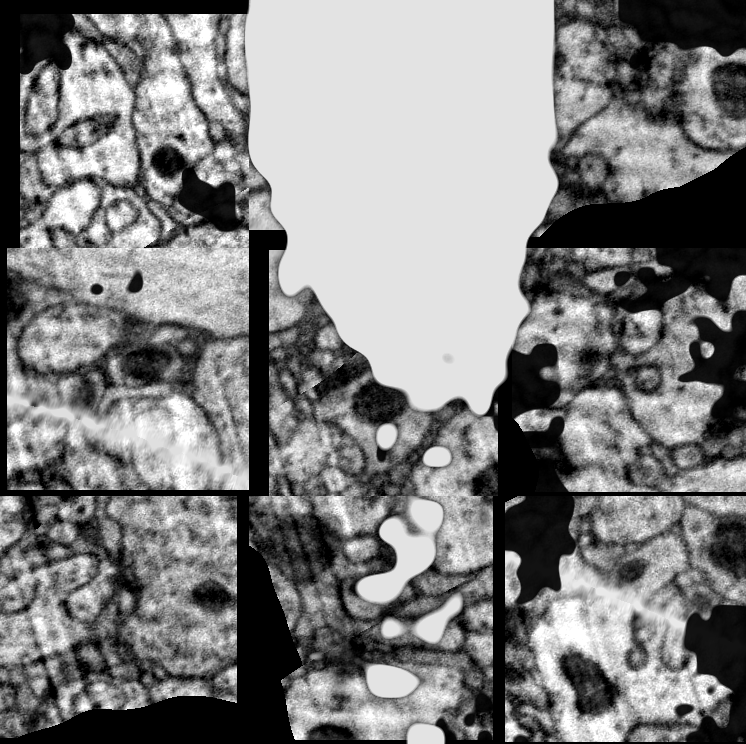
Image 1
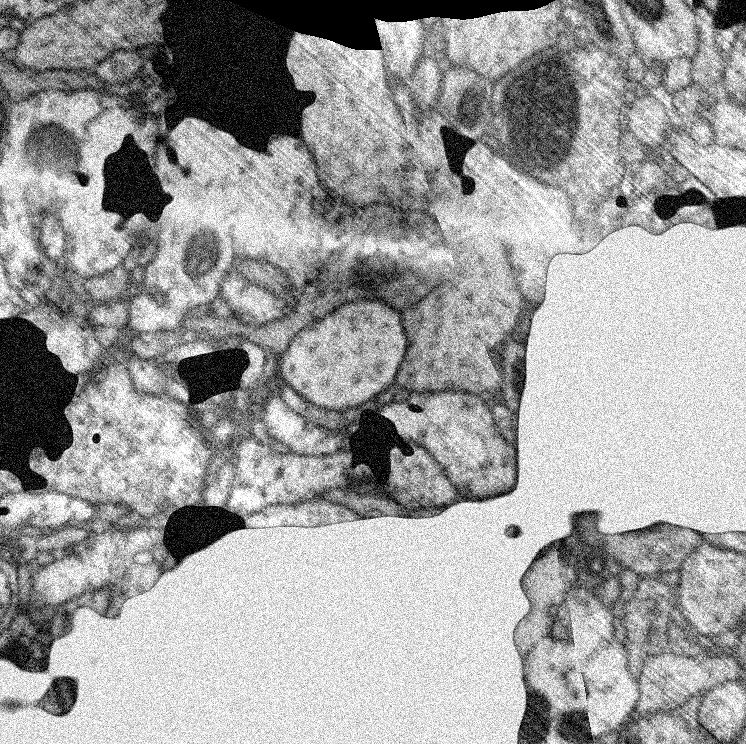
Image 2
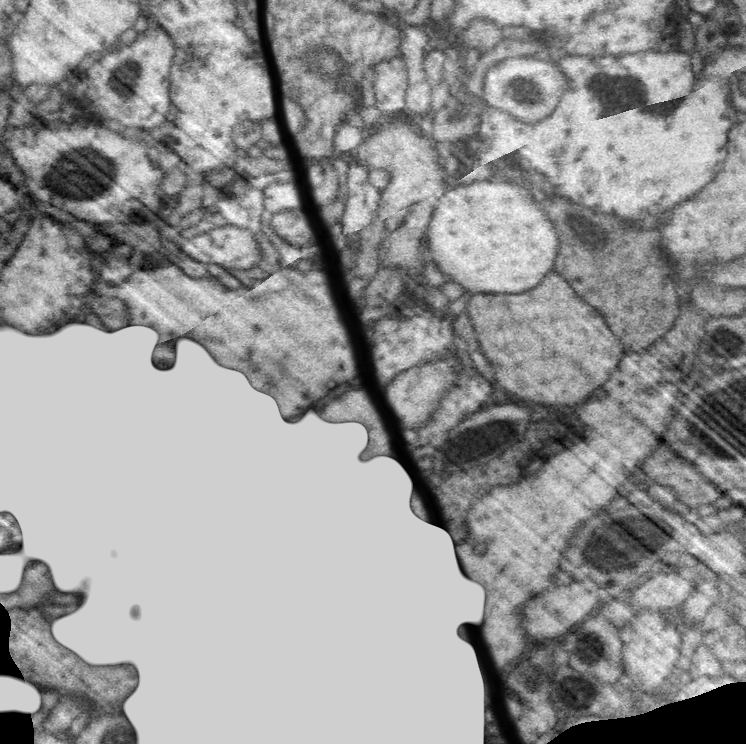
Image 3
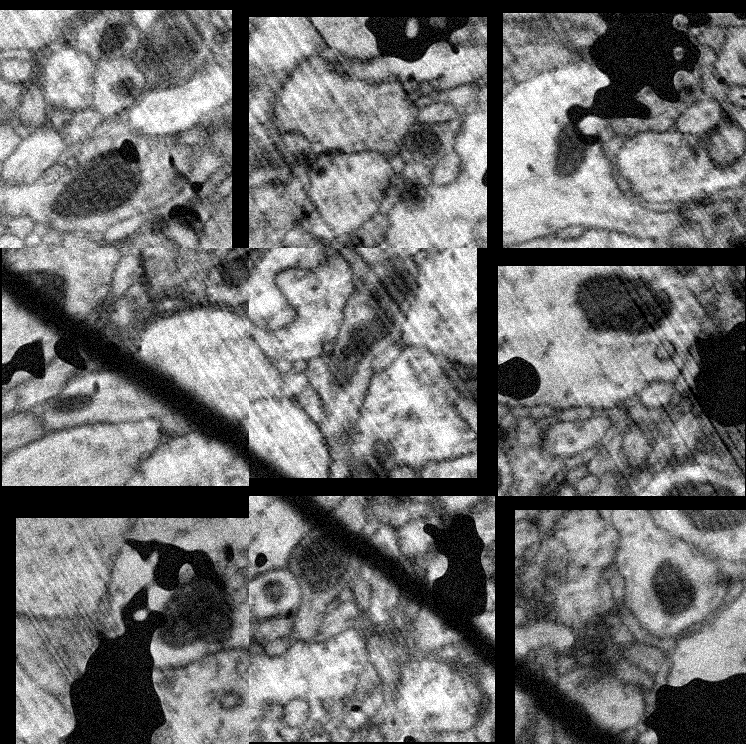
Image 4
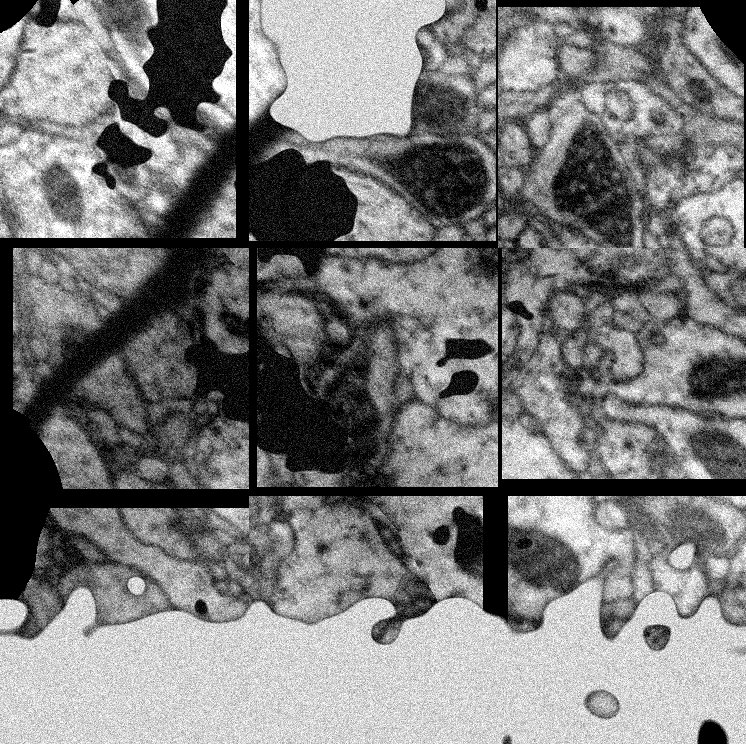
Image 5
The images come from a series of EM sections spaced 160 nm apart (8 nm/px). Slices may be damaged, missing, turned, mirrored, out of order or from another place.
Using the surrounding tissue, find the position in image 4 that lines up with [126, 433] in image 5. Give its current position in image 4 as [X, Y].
[254, 151]

